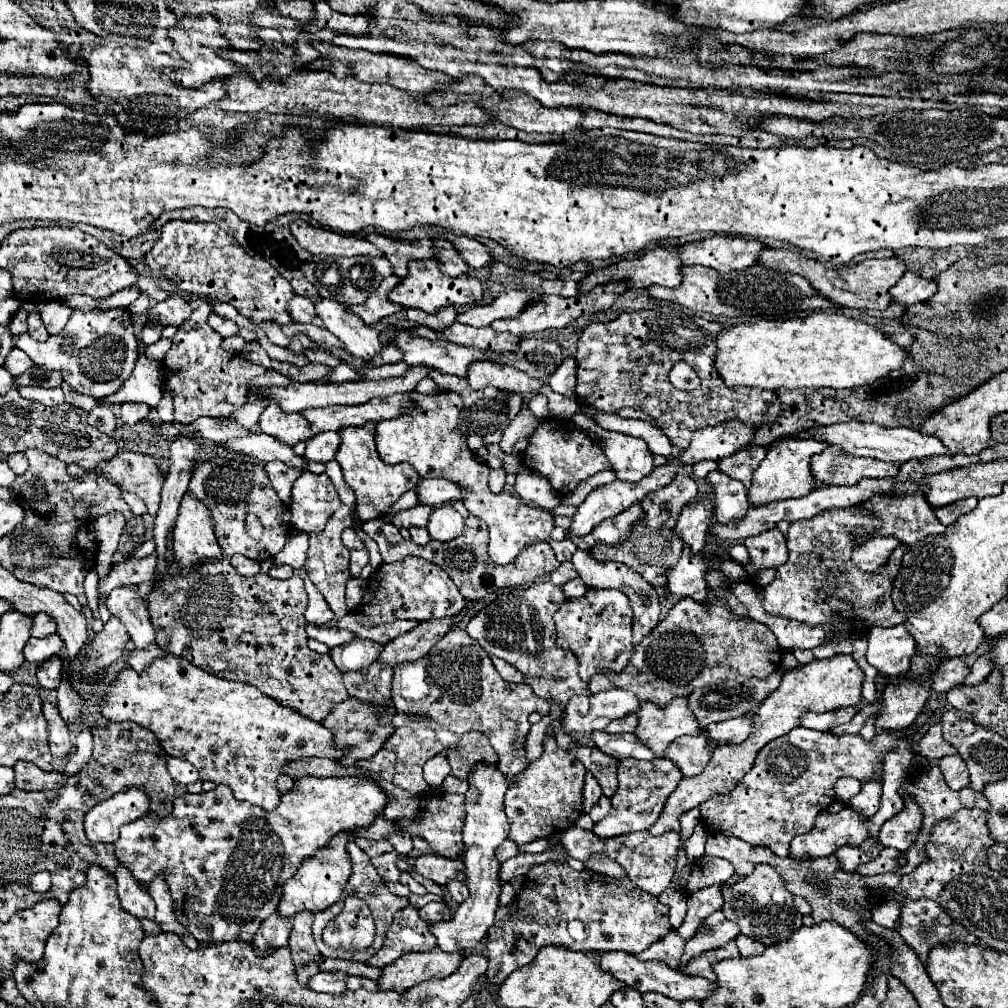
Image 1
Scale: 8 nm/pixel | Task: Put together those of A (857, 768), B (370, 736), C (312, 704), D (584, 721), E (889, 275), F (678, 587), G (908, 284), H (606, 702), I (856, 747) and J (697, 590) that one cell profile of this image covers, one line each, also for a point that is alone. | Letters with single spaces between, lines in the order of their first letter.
A I
B
C
D H
E
F J
G

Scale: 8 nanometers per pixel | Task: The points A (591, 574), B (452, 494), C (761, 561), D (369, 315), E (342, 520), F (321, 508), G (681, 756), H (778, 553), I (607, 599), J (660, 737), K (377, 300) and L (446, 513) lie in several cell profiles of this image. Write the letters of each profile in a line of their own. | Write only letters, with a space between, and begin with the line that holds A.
A
B
C H
D K
E
F
G
I
J
L

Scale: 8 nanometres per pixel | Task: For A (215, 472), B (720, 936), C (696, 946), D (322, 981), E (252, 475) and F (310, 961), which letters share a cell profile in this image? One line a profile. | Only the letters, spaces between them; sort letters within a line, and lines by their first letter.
A E
B C
D
F

